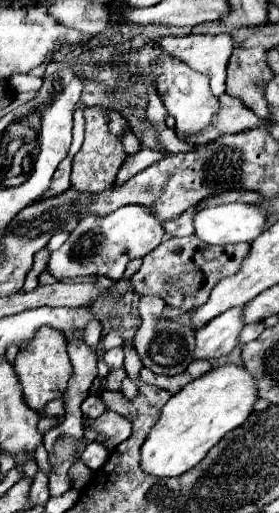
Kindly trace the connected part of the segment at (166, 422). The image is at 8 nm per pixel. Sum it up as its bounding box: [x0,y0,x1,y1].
[140,364,256,478]

